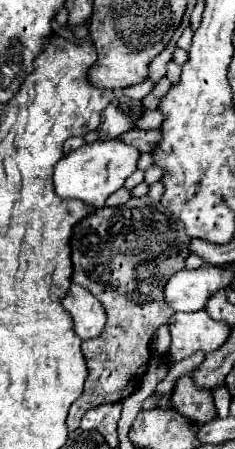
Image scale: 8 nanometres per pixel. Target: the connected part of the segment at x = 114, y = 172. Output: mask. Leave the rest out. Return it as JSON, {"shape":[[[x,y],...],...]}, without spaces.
{"shape":[[[96,140],[94,144],[84,144],[82,148],[66,154],[54,168],[54,186],[60,198],[78,198],[94,208],[102,208],[106,198],[120,190],[126,178],[138,168],[140,150],[128,146],[120,140]]]}

